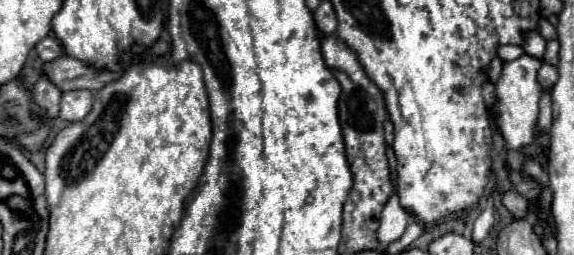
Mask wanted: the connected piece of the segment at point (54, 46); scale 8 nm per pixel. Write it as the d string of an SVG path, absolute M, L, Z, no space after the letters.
M42 38L42 42L36 44L36 52L38 56L44 60L44 62L54 62L56 58L64 56L64 50L62 50L62 44L56 40L56 38Z

